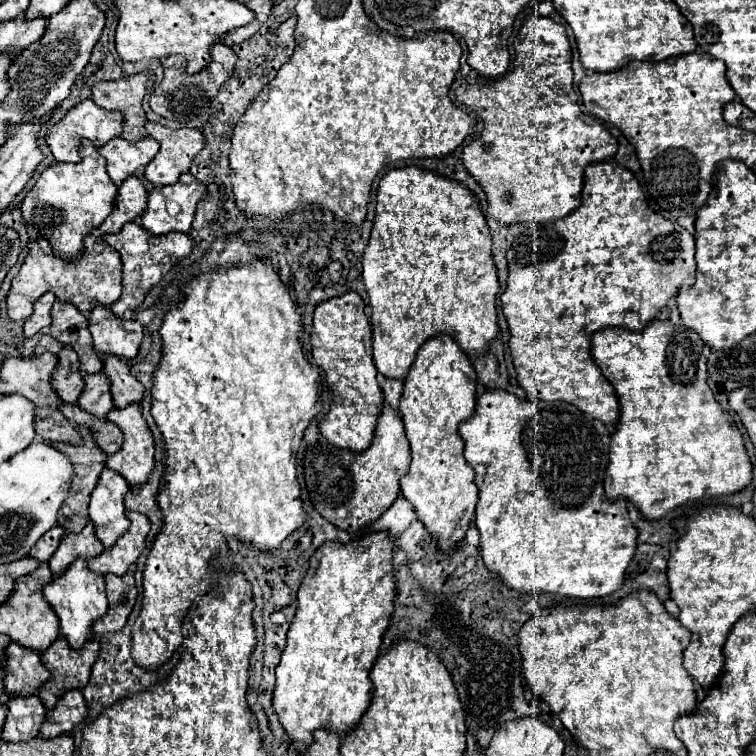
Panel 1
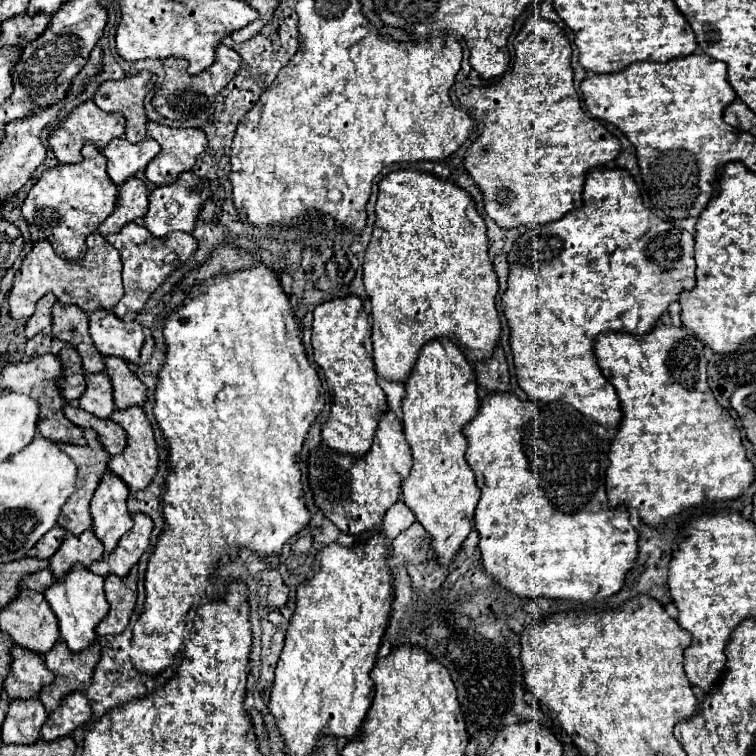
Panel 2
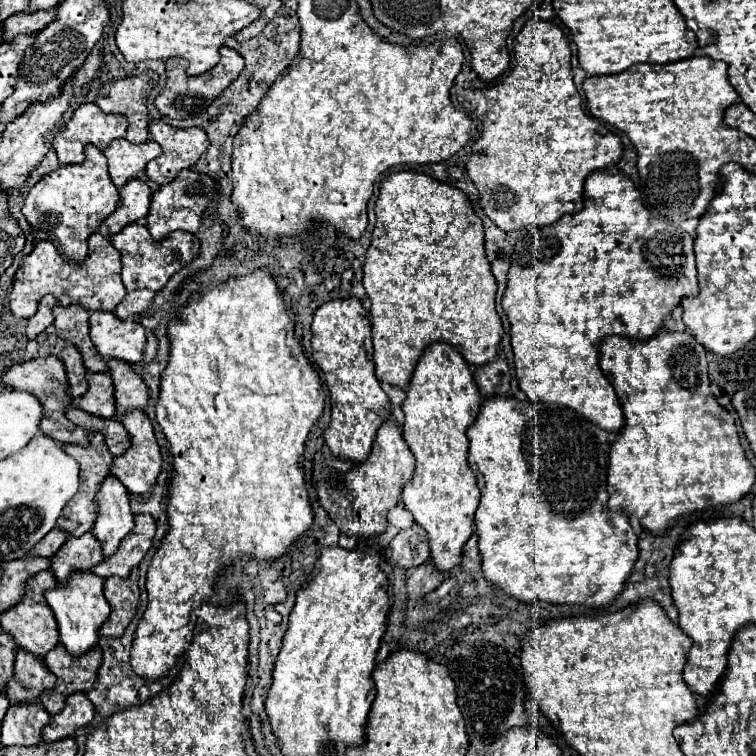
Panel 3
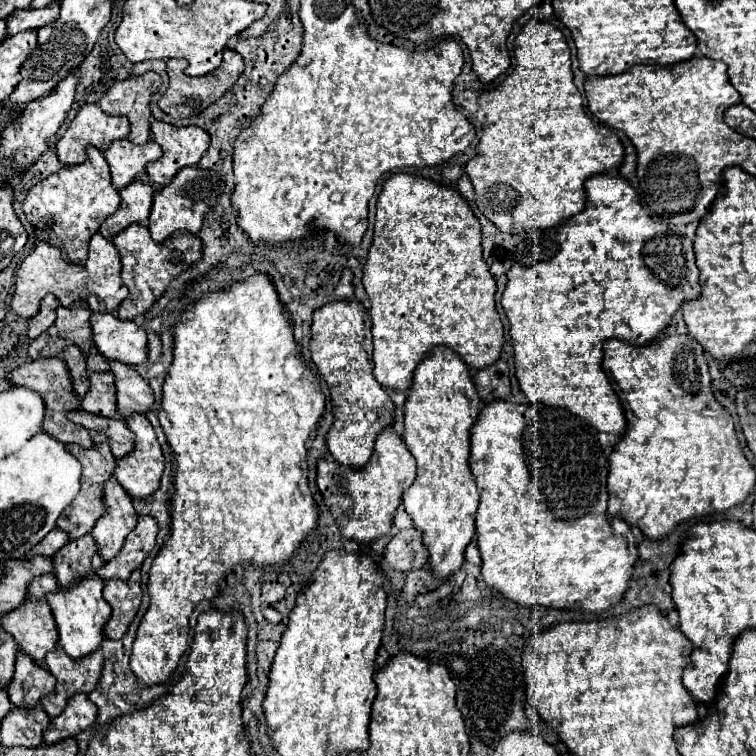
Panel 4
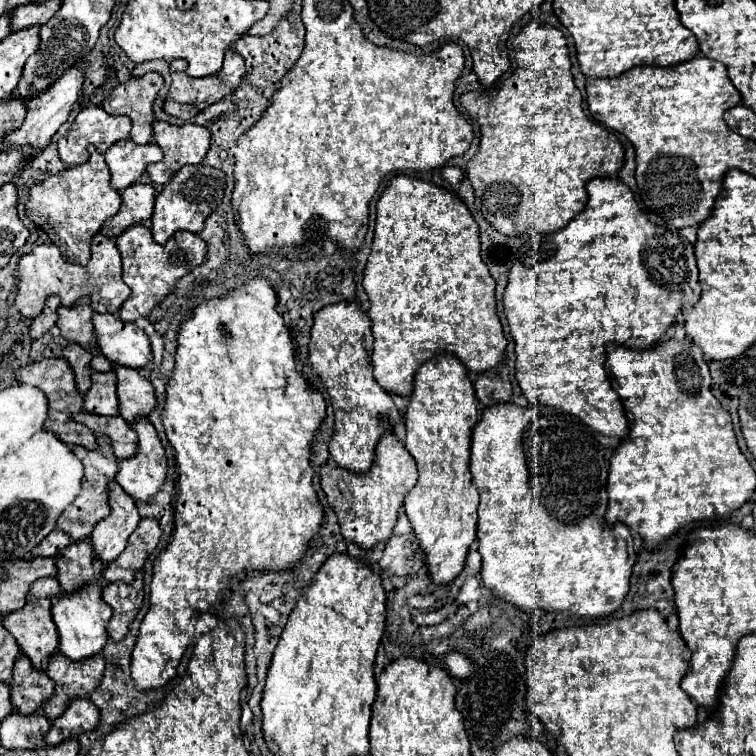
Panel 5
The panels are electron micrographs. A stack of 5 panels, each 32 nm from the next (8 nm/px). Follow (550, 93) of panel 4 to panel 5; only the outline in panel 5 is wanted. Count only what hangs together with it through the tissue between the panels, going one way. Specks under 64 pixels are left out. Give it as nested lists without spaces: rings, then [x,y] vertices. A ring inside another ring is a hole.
[[[533,19],[514,40],[516,70],[496,90],[466,92],[460,102],[468,116],[480,126],[480,146],[468,162],[468,178],[474,188],[476,208],[486,222],[506,236],[522,236],[528,230],[558,232],[588,202],[586,184],[592,178],[606,178],[620,172],[624,166],[624,150],[618,136],[604,126],[590,120],[583,109],[583,98],[570,72],[570,58],[566,38],[558,28],[538,24]]]

